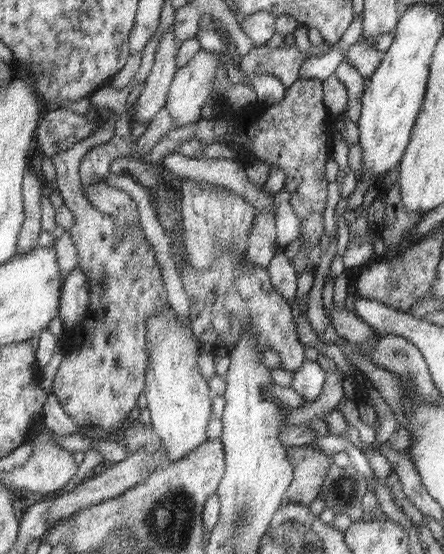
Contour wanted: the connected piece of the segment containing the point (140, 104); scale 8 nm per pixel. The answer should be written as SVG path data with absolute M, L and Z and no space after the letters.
M173 25L158 38L151 73L145 79L145 86L135 102L134 121L149 125L161 109L166 107L172 82L178 71L178 47Z

